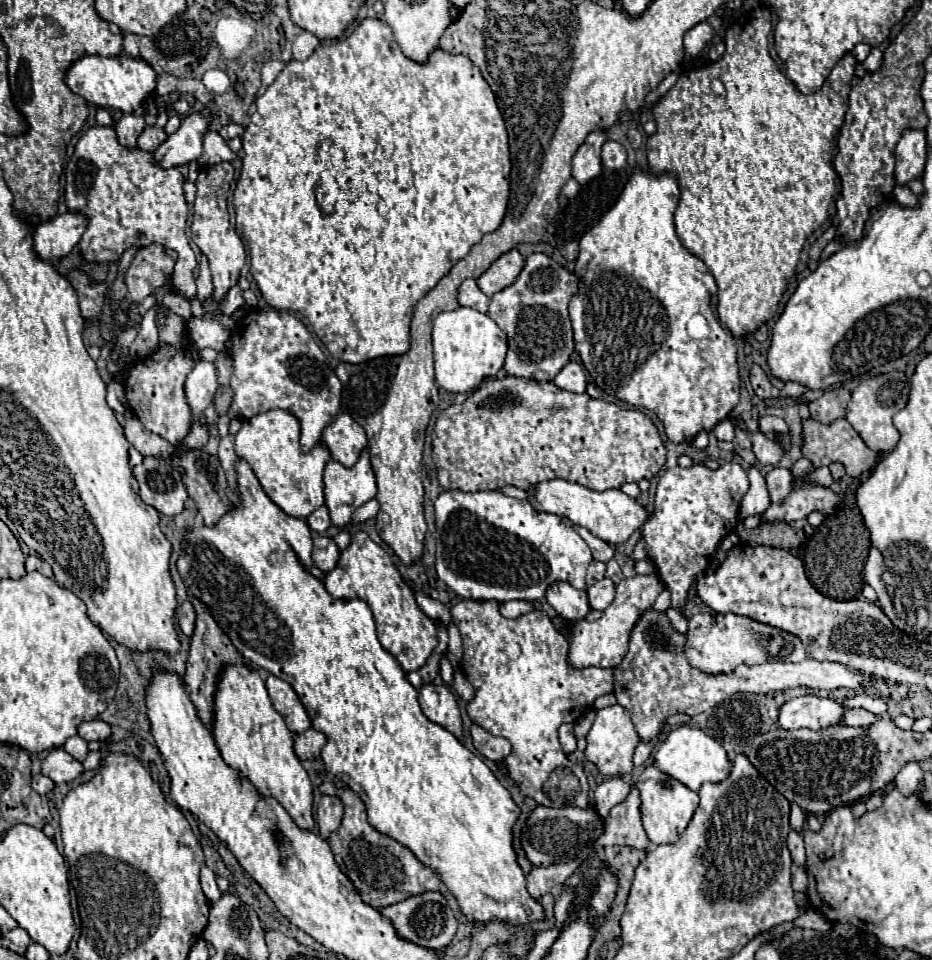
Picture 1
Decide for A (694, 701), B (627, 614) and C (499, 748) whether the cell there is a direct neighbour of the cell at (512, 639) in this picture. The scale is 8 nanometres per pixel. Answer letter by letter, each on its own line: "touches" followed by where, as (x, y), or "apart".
A: touches (614, 680)
B: touches (582, 667)
C: touches (496, 736)

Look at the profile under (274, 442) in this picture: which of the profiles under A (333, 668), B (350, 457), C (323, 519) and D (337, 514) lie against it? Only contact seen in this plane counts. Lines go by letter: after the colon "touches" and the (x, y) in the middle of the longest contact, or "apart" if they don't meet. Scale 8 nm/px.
A: touches (266, 493)
B: touches (327, 449)
C: touches (314, 511)
D: touches (323, 482)

